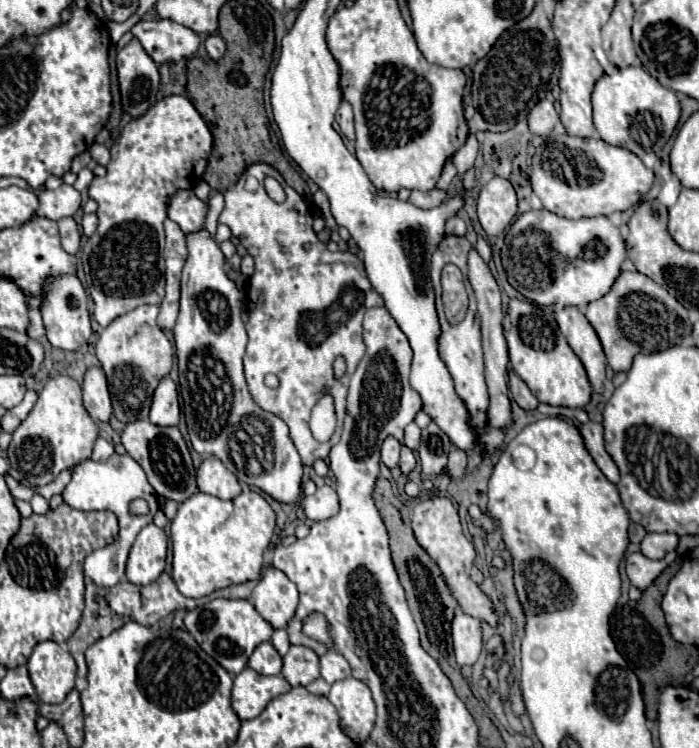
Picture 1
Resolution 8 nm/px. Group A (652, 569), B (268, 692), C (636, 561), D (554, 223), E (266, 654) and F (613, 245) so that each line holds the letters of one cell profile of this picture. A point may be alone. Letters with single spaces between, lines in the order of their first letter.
A C
B
D F
E

